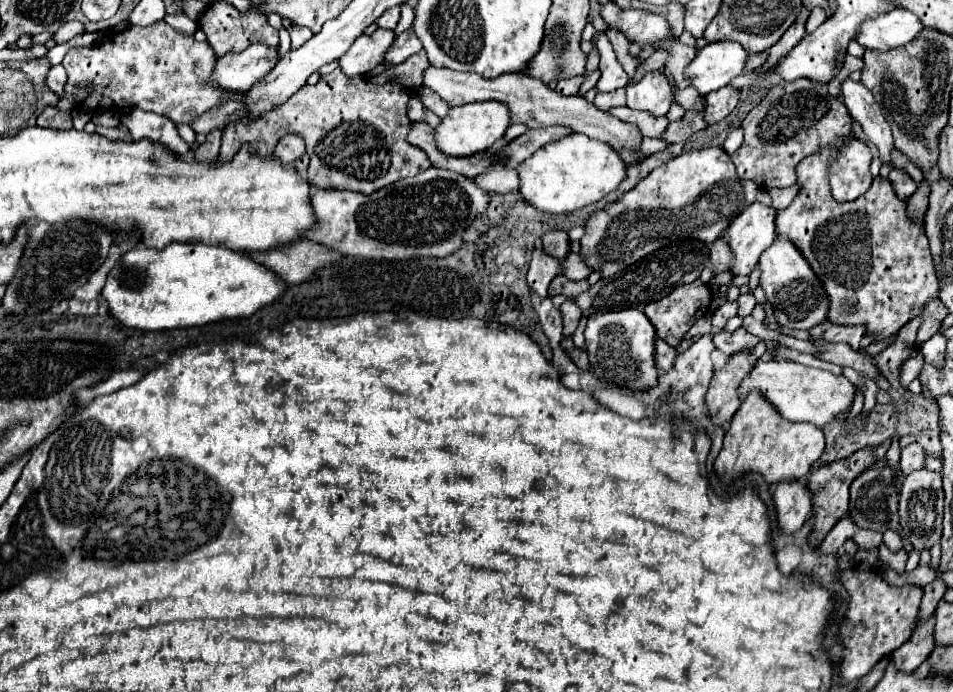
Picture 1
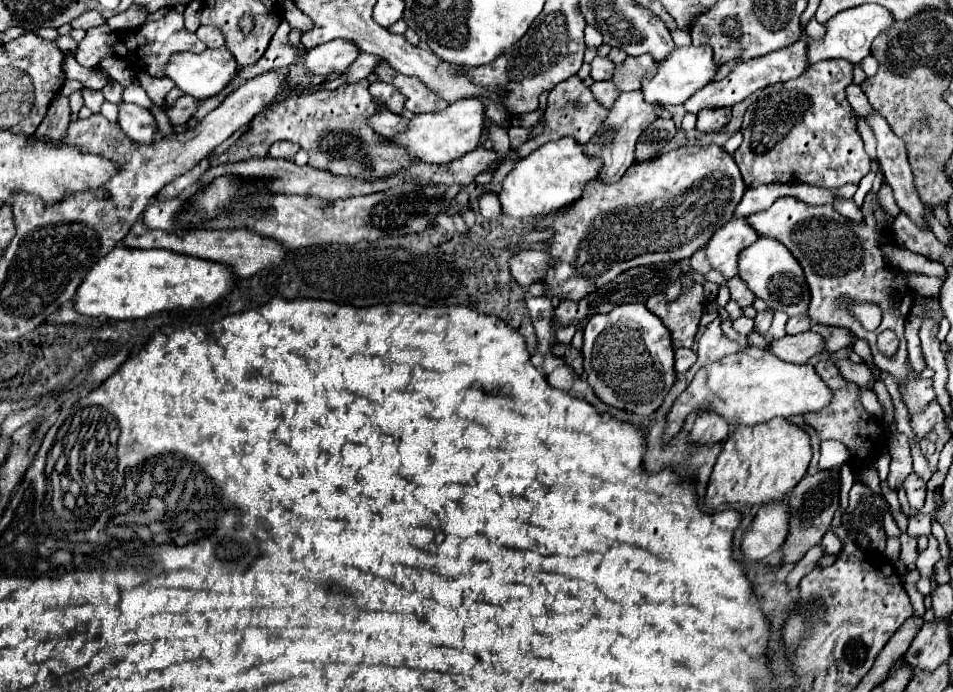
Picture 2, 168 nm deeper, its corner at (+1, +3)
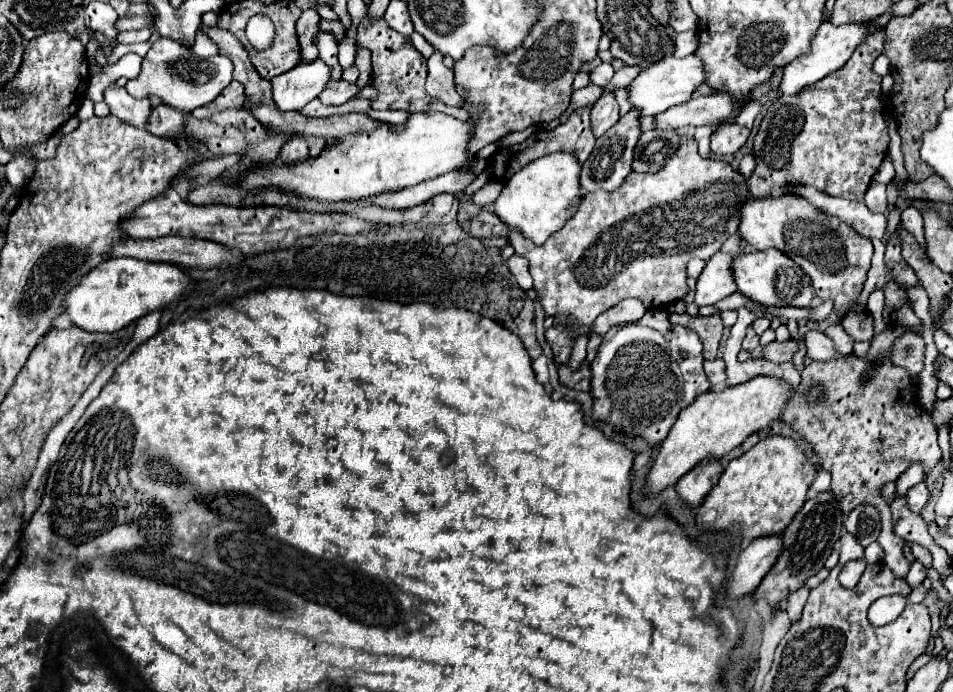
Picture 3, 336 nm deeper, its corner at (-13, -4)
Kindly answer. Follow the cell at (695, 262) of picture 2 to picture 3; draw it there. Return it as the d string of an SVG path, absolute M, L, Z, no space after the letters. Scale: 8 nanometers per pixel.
M695 258L687 264L687 284L689 284L689 288L695 288L703 268L705 268L705 260L699 260L699 258Z

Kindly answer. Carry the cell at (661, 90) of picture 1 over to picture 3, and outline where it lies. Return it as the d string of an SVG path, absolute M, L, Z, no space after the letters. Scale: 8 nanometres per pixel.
M631 108L625 116L619 118L619 122L615 126L611 126L603 136L597 138L595 148L581 170L581 188L583 190L587 190L587 192L609 190L611 192L611 190L617 190L623 186L625 178L633 172L633 168L631 168L633 154L635 154L635 146L639 142L639 136L643 132L639 118L641 118L639 108Z

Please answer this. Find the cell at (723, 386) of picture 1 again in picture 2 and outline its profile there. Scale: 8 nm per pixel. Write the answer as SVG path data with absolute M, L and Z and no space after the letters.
M701 411L695 419L693 429L689 431L687 441L691 445L715 445L723 441L729 433L729 425L723 417L719 417L713 411Z

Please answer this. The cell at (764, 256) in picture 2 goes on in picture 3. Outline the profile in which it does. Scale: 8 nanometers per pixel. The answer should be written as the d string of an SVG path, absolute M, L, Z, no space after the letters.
M769 248L763 252L745 252L733 260L733 272L737 288L743 296L763 304L763 306L795 306L795 308L811 308L815 300L815 292L811 286L811 278L787 258L783 252Z

